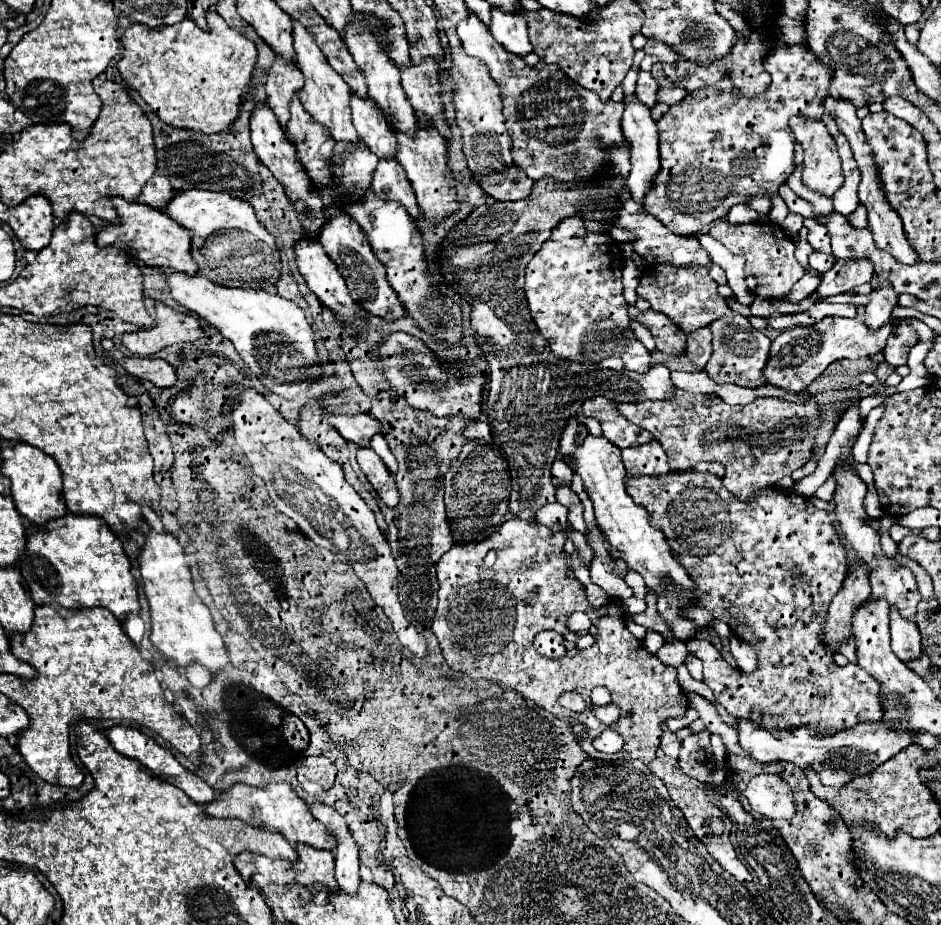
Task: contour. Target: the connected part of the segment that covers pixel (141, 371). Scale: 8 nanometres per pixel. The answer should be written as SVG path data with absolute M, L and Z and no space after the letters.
M122 359L122 367L138 377L138 379L146 379L150 383L154 383L156 387L172 387L176 383L176 373L172 369L172 365L164 359Z

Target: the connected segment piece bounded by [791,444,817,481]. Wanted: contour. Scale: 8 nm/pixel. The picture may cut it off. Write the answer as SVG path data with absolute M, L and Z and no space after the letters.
M814 444L812 447L812 453L811 453L810 459L808 460L808 463L806 463L804 467L800 467L800 469L796 469L796 471L794 471L791 474L791 478L794 481L798 481L798 479L802 479L802 477L806 477L806 475L810 475L812 471L815 471L817 467L817 463L816 463L816 456L815 456L814 450L816 448L817 448L817 445Z

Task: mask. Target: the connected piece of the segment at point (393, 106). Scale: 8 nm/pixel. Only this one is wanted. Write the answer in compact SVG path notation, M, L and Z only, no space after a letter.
M354 13L354 21L346 27L346 45L348 45L348 51L352 53L358 69L366 75L366 85L368 85L370 101L374 101L374 105L382 111L382 115L388 119L388 123L390 123L390 127L394 131L400 131L400 133L406 133L406 135L414 137L414 133L418 131L418 121L416 121L416 115L414 115L414 109L412 109L410 101L406 99L406 93L402 89L400 69L394 67L394 65L390 65L386 53L378 45L378 37L368 31L366 25L370 21L374 21L374 17L362 17L362 15Z

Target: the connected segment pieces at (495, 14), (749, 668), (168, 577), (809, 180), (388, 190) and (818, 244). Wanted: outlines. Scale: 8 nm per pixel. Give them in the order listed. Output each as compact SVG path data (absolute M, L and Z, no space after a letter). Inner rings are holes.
M500 9L492 11L492 23L490 23L490 33L494 39L508 51L518 57L524 57L532 53L532 45L528 41L528 31L526 31L526 17L524 13L502 13Z
M730 637L730 651L738 663L738 669L744 671L744 673L752 673L756 669L756 663L758 663L758 657L756 657L756 651L752 649L750 643L738 639L738 637Z
M148 529L144 537L146 545L140 549L138 563L140 563L144 593L150 603L152 645L168 661L174 661L176 667L188 667L192 661L198 661L204 667L208 667L212 675L216 675L226 667L228 653L220 633L214 629L210 609L200 601L200 597L194 591L190 567L186 565L186 553L182 545L168 531Z
M792 117L788 125L790 125L790 131L794 133L796 141L804 149L804 183L808 187L818 189L820 193L826 193L828 197L832 197L834 191L844 185L844 179L836 179L836 175L842 177L842 161L840 161L836 143L834 143L832 135L828 133L826 125L822 123L822 119L812 119L812 117Z
M380 161L378 169L374 173L372 181L372 191L376 197L386 199L386 201L400 201L412 219L420 217L420 209L414 197L414 189L404 175L404 169L396 161Z
M804 218L804 226L809 230L807 241L814 248L814 250L826 254L833 254L828 230L824 225L813 219Z

